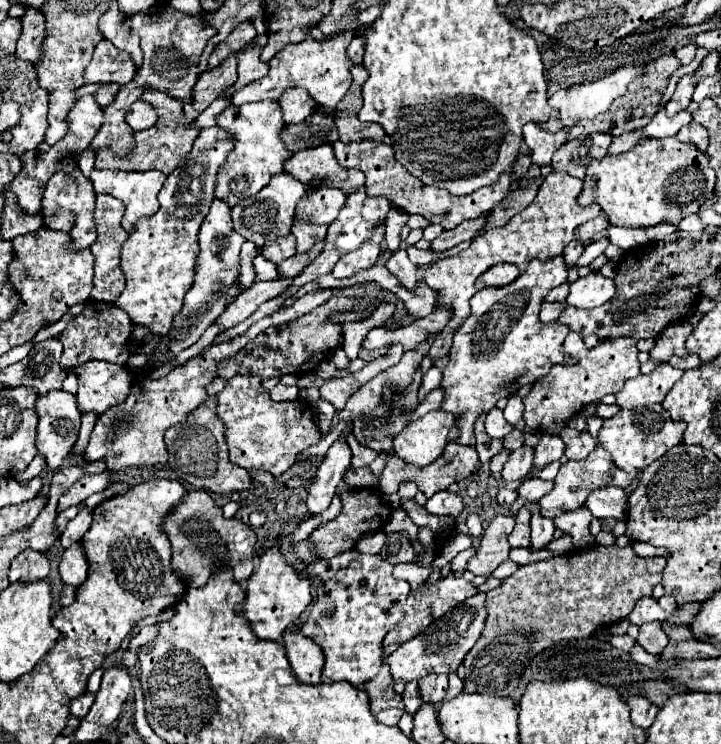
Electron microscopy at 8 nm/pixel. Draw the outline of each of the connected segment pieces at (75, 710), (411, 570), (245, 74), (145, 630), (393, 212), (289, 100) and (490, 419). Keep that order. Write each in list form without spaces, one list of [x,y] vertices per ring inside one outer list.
[[[90,692],[74,698],[74,700],[70,702],[70,716],[74,716],[74,718],[84,718],[84,716],[88,714],[92,702],[94,702],[94,694],[90,694]]]
[[[406,562],[406,564],[396,564],[394,566],[394,578],[410,582],[410,588],[418,588],[418,584],[426,582],[430,576],[430,566],[420,566],[418,562]]]
[[[254,18],[252,22],[258,30],[258,36],[252,44],[247,45],[240,53],[237,69],[238,79],[236,86],[234,86],[236,90],[250,84],[252,80],[264,78],[268,74],[268,64],[260,60],[260,54],[264,44],[266,44],[266,36],[268,36],[268,26],[266,26],[264,18]]]
[[[158,625],[143,627],[140,632],[131,639],[128,648],[130,648],[130,650],[136,650],[136,648],[139,648],[140,646],[145,645],[147,642],[153,640],[158,632]]]
[[[390,208],[388,216],[386,216],[386,246],[390,250],[398,250],[400,248],[400,228],[406,224],[408,214],[398,210],[398,208]]]
[[[290,88],[288,92],[284,92],[284,96],[280,96],[278,104],[284,112],[286,124],[300,124],[310,114],[320,112],[320,106],[316,102],[312,102],[308,92],[304,92],[302,88]]]
[[[492,408],[492,410],[488,412],[485,420],[485,432],[490,438],[503,439],[504,436],[510,434],[512,430],[514,430],[512,424],[506,422],[506,418],[504,418],[504,414],[502,414],[500,408]]]

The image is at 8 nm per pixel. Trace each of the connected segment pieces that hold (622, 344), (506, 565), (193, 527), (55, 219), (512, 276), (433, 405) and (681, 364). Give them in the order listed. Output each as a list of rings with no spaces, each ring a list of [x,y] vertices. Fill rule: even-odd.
[[[570,332],[564,340],[564,354],[576,358],[576,364],[556,364],[532,390],[524,396],[524,424],[528,432],[548,432],[558,424],[566,424],[586,404],[598,402],[606,394],[616,394],[624,380],[640,376],[640,362],[636,358],[636,338],[620,336],[616,340],[602,340],[594,348],[586,348],[578,332]]]
[[[506,560],[506,562],[502,562],[502,564],[492,572],[492,576],[502,580],[502,578],[506,578],[506,576],[512,576],[516,570],[518,570],[518,564],[512,562],[512,560]]]
[[[190,490],[184,498],[184,518],[166,518],[162,530],[172,542],[174,572],[182,574],[192,588],[204,586],[216,574],[218,566],[220,570],[232,570],[236,582],[248,580],[254,570],[256,534],[236,518],[226,520],[222,508],[206,490]]]
[[[58,212],[56,216],[50,216],[46,220],[46,226],[52,228],[52,230],[68,230],[72,228],[72,214],[70,212]]]
[[[496,264],[492,268],[488,268],[488,272],[480,274],[476,280],[476,290],[488,288],[488,286],[504,286],[510,284],[512,280],[516,280],[520,274],[520,270],[514,264]]]
[[[434,388],[430,394],[426,394],[424,402],[416,406],[416,412],[412,412],[412,416],[408,416],[408,420],[412,422],[412,420],[418,420],[432,410],[438,410],[442,406],[442,402],[444,402],[444,388]]]
[[[672,356],[670,360],[668,360],[668,364],[670,366],[676,366],[676,368],[680,368],[680,370],[690,370],[690,368],[698,368],[700,366],[700,358],[698,356],[686,356],[686,358],[680,358],[680,356]]]

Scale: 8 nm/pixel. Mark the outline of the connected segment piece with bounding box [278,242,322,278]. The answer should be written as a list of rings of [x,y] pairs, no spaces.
[[[320,242],[312,252],[296,254],[296,256],[284,260],[284,262],[278,266],[278,272],[280,272],[284,278],[294,278],[294,276],[298,276],[298,274],[300,274],[316,256],[318,256],[320,250],[322,250],[322,242]]]

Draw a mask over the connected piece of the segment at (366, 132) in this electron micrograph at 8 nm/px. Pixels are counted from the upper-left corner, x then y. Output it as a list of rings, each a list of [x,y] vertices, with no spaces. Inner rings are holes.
[[[362,64],[352,66],[350,72],[352,72],[352,78],[354,78],[350,92],[340,100],[340,104],[334,110],[334,120],[336,120],[336,126],[338,126],[340,140],[342,142],[358,142],[358,140],[370,138],[370,140],[382,142],[386,132],[380,128],[380,124],[364,124],[364,122],[358,120],[358,112],[362,108],[360,90],[362,90],[364,80],[368,78],[368,72]]]

